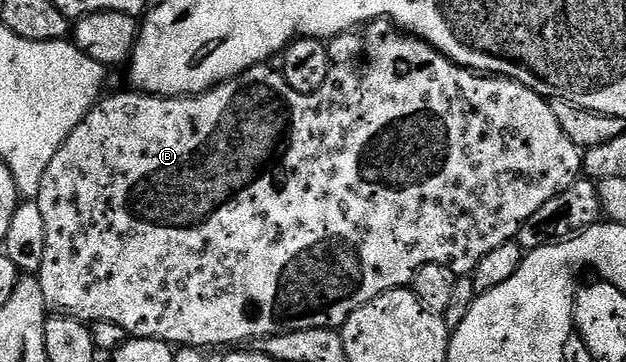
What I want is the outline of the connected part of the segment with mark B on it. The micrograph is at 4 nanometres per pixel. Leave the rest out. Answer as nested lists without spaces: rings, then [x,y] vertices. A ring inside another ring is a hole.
[[[373,20],[373,21],[372,21],[372,23],[370,23],[370,24],[365,24],[365,25],[363,25],[363,26],[361,26],[361,27],[359,27],[359,28],[357,28],[357,29],[355,29],[355,30],[353,30],[353,31],[351,31],[351,32],[343,32],[343,33],[342,33],[342,35],[340,35],[340,36],[333,36],[333,37],[331,37],[331,40],[330,40],[330,47],[331,47],[331,49],[332,49],[332,69],[331,69],[331,70],[330,70],[330,74],[329,74],[329,75],[328,75],[328,81],[326,81],[326,82],[325,82],[325,83],[324,83],[324,84],[323,84],[323,85],[322,85],[322,87],[320,87],[320,88],[319,88],[319,90],[318,90],[318,91],[316,91],[316,92],[299,92],[299,91],[298,91],[298,90],[294,90],[294,86],[290,86],[290,82],[289,82],[289,81],[288,81],[288,79],[287,79],[287,78],[285,78],[285,77],[284,77],[284,73],[283,73],[283,71],[280,71],[280,70],[277,70],[277,69],[276,69],[276,72],[275,72],[275,70],[274,70],[274,69],[272,69],[272,68],[268,68],[268,67],[272,67],[272,66],[257,66],[257,67],[254,67],[254,68],[252,68],[252,69],[251,69],[251,70],[250,70],[250,71],[249,71],[249,72],[244,72],[244,73],[242,73],[242,74],[241,74],[241,76],[238,76],[238,77],[236,77],[236,79],[234,79],[234,80],[225,80],[225,81],[224,81],[224,83],[223,83],[223,84],[217,84],[217,85],[216,85],[216,87],[215,87],[215,88],[209,88],[209,89],[208,89],[208,91],[207,91],[207,92],[202,92],[202,93],[199,93],[199,94],[197,94],[197,95],[194,95],[194,96],[174,96],[174,97],[171,97],[171,96],[158,96],[158,95],[155,95],[155,94],[153,94],[153,93],[150,93],[150,92],[142,92],[142,91],[139,91],[139,90],[131,90],[131,91],[132,91],[132,92],[120,92],[120,93],[118,93],[118,94],[117,94],[117,96],[108,96],[108,95],[105,95],[105,96],[104,96],[104,97],[103,97],[103,99],[101,99],[101,100],[100,100],[100,101],[99,101],[99,102],[97,102],[97,103],[96,103],[96,104],[95,104],[95,105],[94,105],[94,106],[93,106],[93,108],[92,108],[92,109],[91,109],[91,110],[90,110],[90,111],[89,111],[89,112],[88,112],[88,115],[87,115],[87,116],[85,116],[85,117],[84,117],[84,120],[83,120],[83,121],[82,121],[82,123],[81,123],[81,124],[79,124],[79,125],[78,125],[78,127],[77,127],[77,128],[75,128],[75,130],[74,130],[74,131],[72,131],[72,132],[71,132],[71,133],[70,133],[70,134],[69,134],[69,136],[68,136],[68,137],[67,137],[67,138],[66,138],[66,142],[62,142],[62,146],[61,146],[61,147],[60,147],[60,149],[59,149],[59,150],[58,150],[58,154],[54,154],[54,158],[50,158],[50,166],[46,166],[46,174],[45,174],[45,175],[44,175],[44,177],[43,177],[43,178],[42,178],[42,182],[41,182],[41,183],[40,183],[40,195],[39,195],[39,197],[38,197],[38,203],[39,203],[39,205],[40,205],[40,209],[41,209],[41,210],[42,210],[42,212],[43,212],[43,214],[44,214],[44,217],[45,217],[45,218],[46,218],[46,254],[45,254],[45,255],[44,255],[44,257],[43,257],[43,258],[42,258],[42,262],[41,262],[41,263],[40,263],[40,266],[39,266],[39,269],[38,269],[38,275],[39,275],[39,277],[40,277],[40,281],[41,281],[41,282],[42,282],[42,294],[46,294],[46,302],[47,302],[47,303],[48,303],[48,306],[49,306],[49,309],[52,309],[52,310],[63,310],[63,311],[64,311],[64,312],[65,312],[65,313],[67,313],[67,315],[70,315],[70,316],[78,316],[78,317],[80,317],[80,319],[81,319],[81,320],[83,320],[83,321],[85,321],[85,322],[95,322],[95,321],[98,321],[98,320],[106,320],[106,321],[110,321],[110,322],[114,322],[114,323],[115,323],[115,324],[117,324],[117,325],[118,325],[118,326],[122,326],[122,327],[123,327],[123,328],[124,328],[124,329],[125,329],[125,331],[126,331],[126,332],[127,332],[127,333],[130,333],[130,334],[131,334],[131,335],[132,335],[132,336],[156,336],[156,337],[158,337],[158,339],[159,339],[159,340],[166,340],[166,341],[168,341],[168,343],[169,343],[169,344],[171,344],[171,345],[173,345],[173,346],[205,346],[205,345],[204,345],[204,344],[232,344],[232,345],[228,345],[228,346],[240,346],[240,345],[243,345],[243,344],[240,344],[240,343],[242,343],[242,342],[243,342],[243,340],[256,340],[256,339],[257,339],[257,340],[256,340],[256,341],[259,341],[259,340],[260,340],[260,339],[261,339],[261,338],[263,338],[263,337],[266,337],[266,336],[274,336],[274,335],[276,335],[276,333],[277,333],[277,332],[297,332],[297,331],[298,331],[298,330],[310,330],[310,329],[311,329],[311,328],[335,328],[335,329],[339,329],[339,328],[340,328],[340,327],[341,327],[341,326],[342,326],[342,325],[343,325],[343,324],[345,324],[345,323],[346,323],[346,321],[348,321],[348,319],[349,319],[349,318],[350,318],[350,314],[354,314],[354,310],[358,310],[358,309],[359,309],[359,308],[361,308],[361,307],[362,307],[362,306],[366,306],[366,305],[367,305],[367,304],[368,304],[368,303],[370,303],[370,301],[371,301],[371,300],[373,300],[373,299],[374,299],[374,298],[378,298],[378,297],[379,297],[379,296],[380,296],[380,295],[381,295],[381,294],[383,294],[383,293],[384,293],[384,292],[389,292],[389,291],[390,291],[390,290],[394,290],[394,289],[395,289],[395,288],[407,288],[407,287],[409,287],[409,285],[411,285],[411,284],[412,284],[412,283],[413,283],[413,281],[415,281],[415,279],[416,279],[416,275],[417,275],[417,274],[418,274],[418,270],[422,270],[422,266],[426,266],[426,265],[427,265],[427,264],[451,264],[451,265],[452,265],[452,267],[453,267],[453,268],[455,268],[455,269],[457,269],[457,270],[459,270],[459,271],[460,271],[460,272],[461,272],[461,273],[464,273],[464,274],[468,274],[468,273],[471,273],[471,272],[472,272],[472,271],[473,271],[473,269],[475,269],[475,267],[476,267],[476,264],[477,264],[477,263],[478,263],[478,262],[482,262],[482,258],[486,258],[486,254],[490,254],[490,250],[494,250],[494,249],[495,249],[495,248],[497,248],[497,246],[502,246],[502,245],[503,245],[503,244],[505,244],[505,243],[506,243],[506,242],[510,242],[510,241],[511,241],[511,240],[514,240],[514,239],[517,239],[517,237],[519,237],[519,234],[520,234],[520,231],[521,231],[521,230],[522,230],[522,226],[523,226],[523,225],[524,225],[524,224],[525,224],[525,223],[526,223],[526,222],[530,222],[530,218],[534,218],[534,214],[538,214],[538,210],[539,210],[539,209],[540,209],[540,207],[542,207],[542,206],[546,206],[546,202],[550,202],[550,198],[554,198],[554,194],[562,194],[562,190],[566,190],[566,189],[567,189],[567,188],[568,188],[568,187],[569,187],[569,186],[571,186],[571,185],[572,185],[572,183],[573,183],[573,182],[574,182],[574,181],[575,181],[575,180],[579,180],[579,179],[581,179],[581,176],[582,176],[582,173],[583,173],[583,170],[584,170],[584,152],[583,152],[583,151],[582,151],[582,149],[580,149],[580,148],[579,148],[579,146],[577,146],[577,145],[576,145],[576,143],[575,143],[575,142],[573,142],[573,141],[572,141],[572,139],[571,139],[571,138],[570,138],[570,134],[566,134],[566,130],[564,130],[564,129],[563,129],[563,128],[562,128],[562,122],[558,122],[558,118],[557,118],[557,117],[556,117],[556,108],[555,108],[555,107],[553,107],[553,105],[551,105],[551,106],[550,106],[550,105],[548,105],[548,104],[547,104],[547,102],[546,102],[546,101],[544,101],[544,100],[543,100],[543,98],[542,98],[542,97],[540,97],[540,96],[539,96],[539,94],[538,94],[538,93],[536,93],[536,92],[535,92],[535,90],[534,90],[534,89],[532,89],[532,88],[527,88],[527,86],[526,86],[526,85],[524,85],[524,84],[523,84],[523,82],[522,82],[522,81],[520,81],[520,80],[523,80],[523,79],[520,79],[520,78],[509,78],[509,77],[508,77],[508,76],[507,76],[507,75],[504,75],[504,74],[481,74],[481,73],[479,73],[479,72],[477,72],[477,71],[475,71],[475,70],[473,70],[473,69],[471,69],[471,68],[465,68],[465,67],[464,67],[464,65],[462,65],[462,64],[457,64],[457,63],[456,63],[456,61],[454,61],[454,60],[451,60],[451,58],[449,58],[449,56],[444,56],[444,55],[443,55],[443,53],[441,53],[441,52],[440,52],[440,51],[439,51],[439,49],[437,49],[437,48],[435,48],[435,47],[433,47],[433,46],[432,46],[432,44],[430,44],[430,43],[429,43],[429,42],[428,42],[428,41],[427,41],[427,40],[425,40],[425,39],[423,39],[423,38],[421,38],[421,37],[419,37],[419,36],[414,36],[414,35],[411,35],[411,34],[405,34],[405,33],[404,33],[404,32],[403,32],[403,31],[400,31],[400,30],[398,30],[398,28],[397,28],[397,25],[396,25],[396,24],[394,24],[394,23],[392,23],[392,22],[389,22],[389,21],[387,21],[387,20]]]

